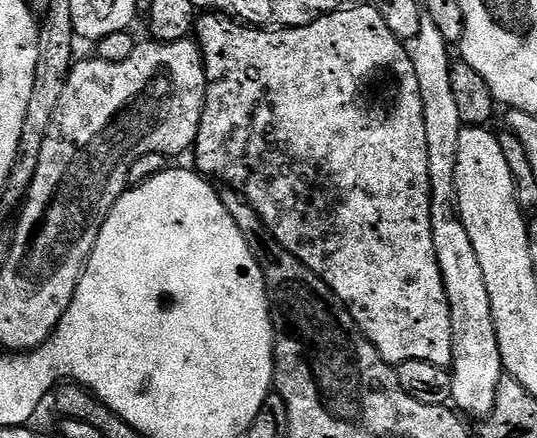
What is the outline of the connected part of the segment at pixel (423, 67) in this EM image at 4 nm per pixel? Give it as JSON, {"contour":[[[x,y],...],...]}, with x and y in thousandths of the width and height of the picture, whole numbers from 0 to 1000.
{"contour":[[[797,39],[786,41],[780,75],[765,91],[765,123],[773,148],[773,178],[780,185],[780,221],[788,231],[788,288],[795,292],[795,395],[803,422],[803,541],[810,550],[810,587],[818,596],[825,651],[832,669],[840,760],[844,763],[844,833],[840,840],[844,909],[840,920],[853,941],[868,950],[901,952],[914,943],[922,925],[922,897],[929,888],[929,870],[937,863],[937,840],[929,806],[929,769],[922,760],[922,724],[914,715],[914,678],[907,678],[907,642],[899,642],[899,612],[892,605],[885,559],[877,559],[877,541],[870,541],[870,523],[862,523],[858,489],[851,482],[847,386],[855,349],[855,304],[862,297],[862,283],[840,203],[836,116],[840,116],[840,100],[825,84],[825,75],[818,75],[810,48],[803,48]]]}

